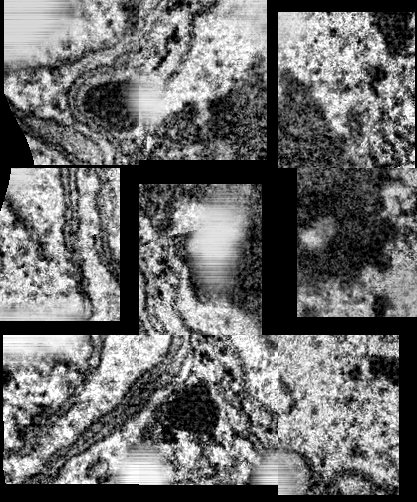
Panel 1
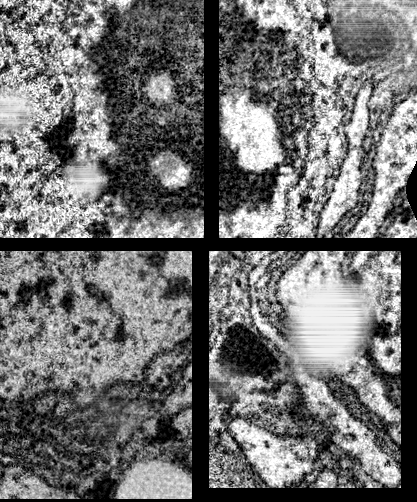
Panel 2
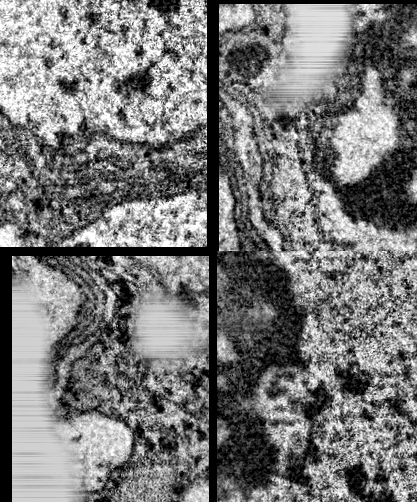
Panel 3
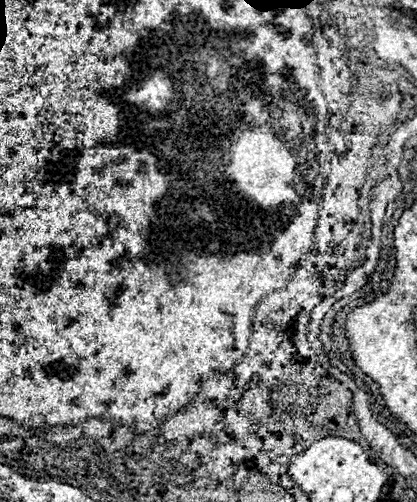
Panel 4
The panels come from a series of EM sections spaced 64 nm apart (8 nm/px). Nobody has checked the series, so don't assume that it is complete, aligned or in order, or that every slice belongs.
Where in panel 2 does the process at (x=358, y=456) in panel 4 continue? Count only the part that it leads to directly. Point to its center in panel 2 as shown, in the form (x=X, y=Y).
(x=281, y=461)

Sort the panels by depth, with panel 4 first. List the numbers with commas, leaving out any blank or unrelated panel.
4, 3, 2, 1

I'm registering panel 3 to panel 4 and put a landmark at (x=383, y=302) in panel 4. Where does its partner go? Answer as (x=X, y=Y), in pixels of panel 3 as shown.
(x=36, y=272)

